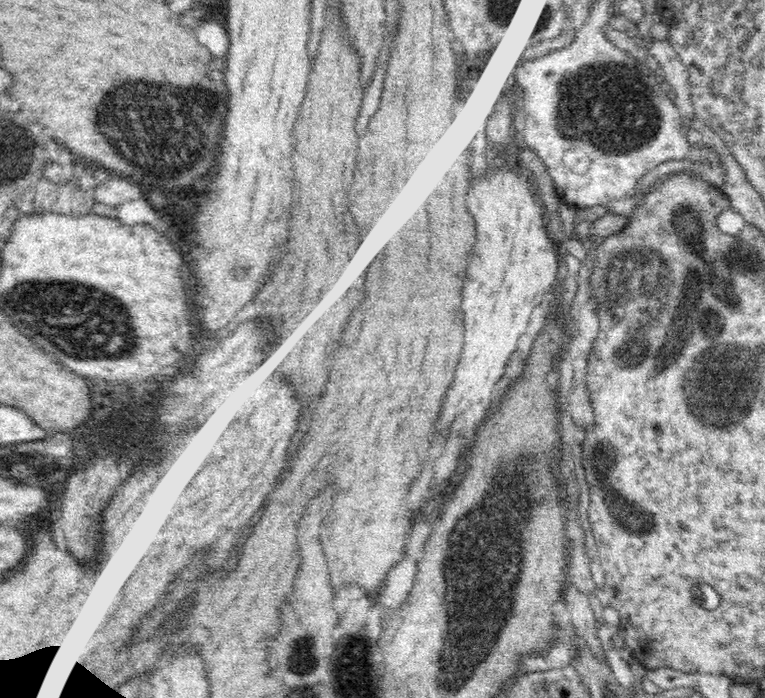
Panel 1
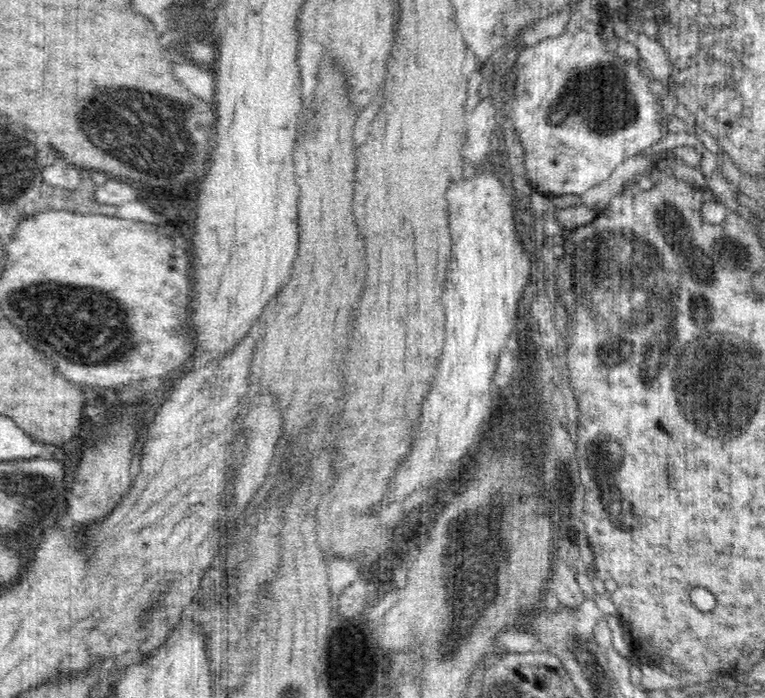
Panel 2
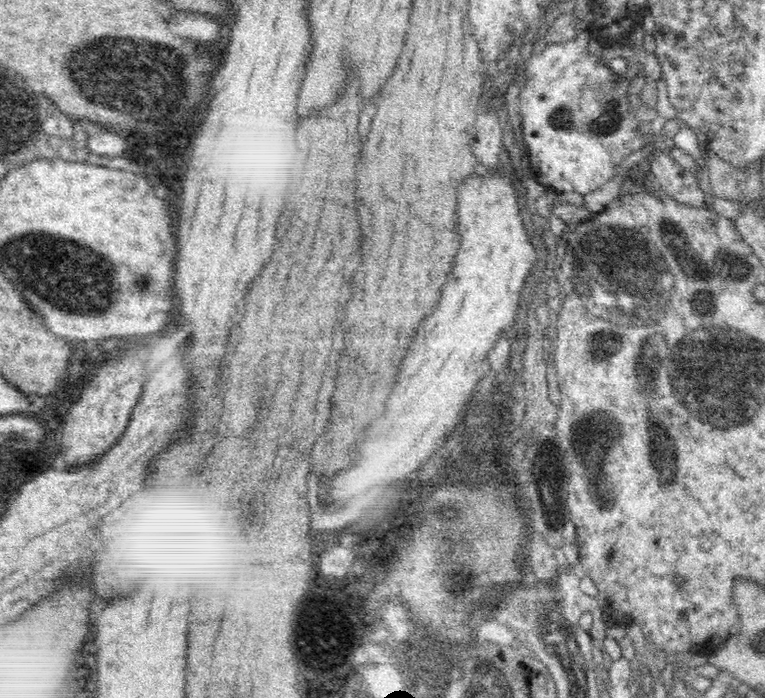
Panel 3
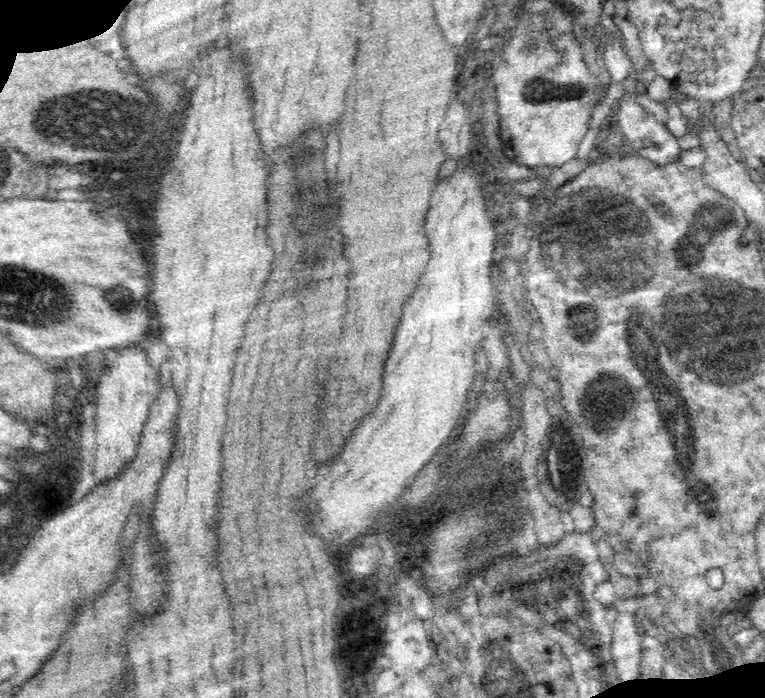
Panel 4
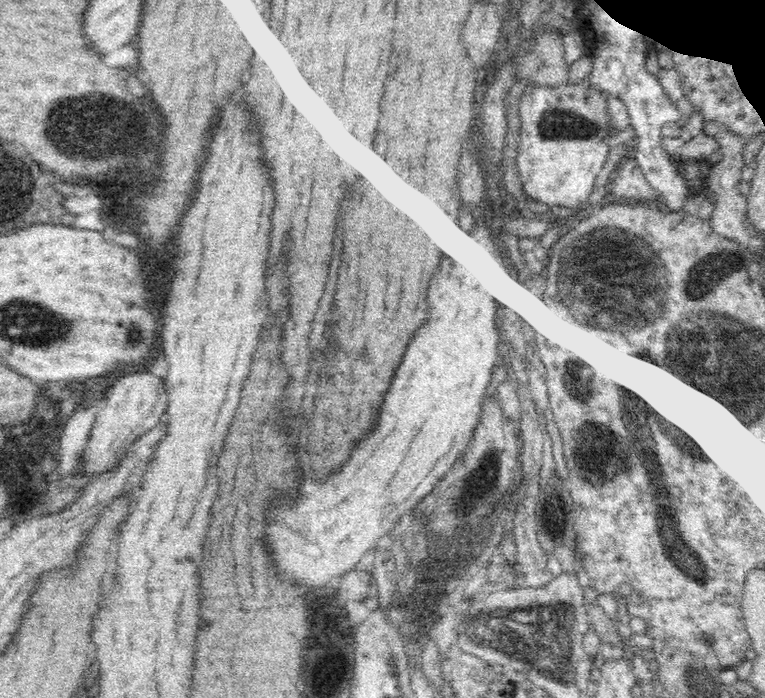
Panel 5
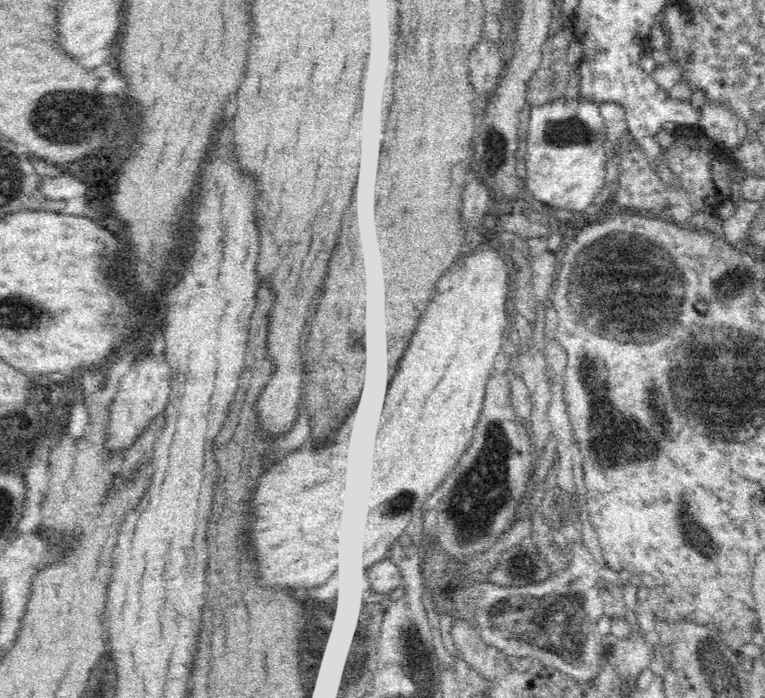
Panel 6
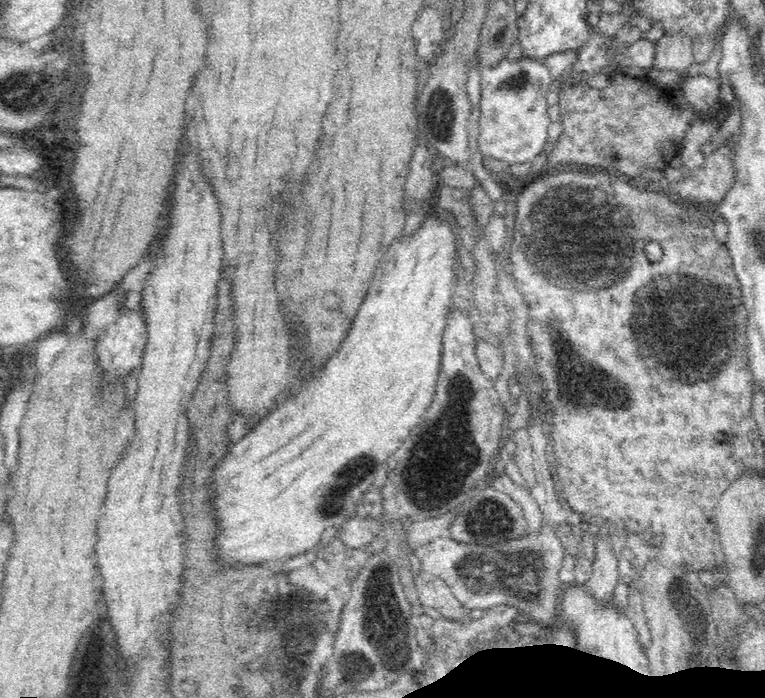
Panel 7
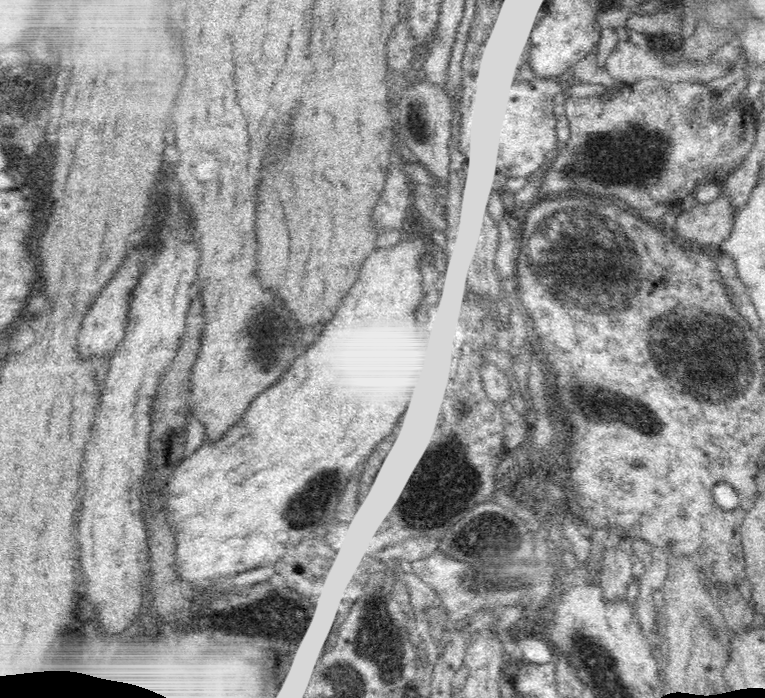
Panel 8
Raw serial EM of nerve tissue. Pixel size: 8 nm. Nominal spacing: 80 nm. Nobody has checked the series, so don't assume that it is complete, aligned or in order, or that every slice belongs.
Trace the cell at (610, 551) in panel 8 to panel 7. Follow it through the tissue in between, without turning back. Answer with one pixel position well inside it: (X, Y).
(605, 571)

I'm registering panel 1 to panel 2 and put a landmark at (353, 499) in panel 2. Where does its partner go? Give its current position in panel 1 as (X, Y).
(358, 507)

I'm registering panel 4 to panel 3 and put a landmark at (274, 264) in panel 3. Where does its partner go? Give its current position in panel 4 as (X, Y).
(277, 269)

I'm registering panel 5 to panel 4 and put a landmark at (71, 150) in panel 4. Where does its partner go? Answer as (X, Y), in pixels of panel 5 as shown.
(94, 167)

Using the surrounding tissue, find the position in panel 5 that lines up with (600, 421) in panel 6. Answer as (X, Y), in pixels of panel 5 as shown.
(586, 430)

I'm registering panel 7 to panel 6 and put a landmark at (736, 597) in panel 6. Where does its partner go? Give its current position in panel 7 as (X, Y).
(702, 541)

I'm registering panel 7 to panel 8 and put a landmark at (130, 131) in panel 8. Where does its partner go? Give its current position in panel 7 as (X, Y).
(145, 130)

